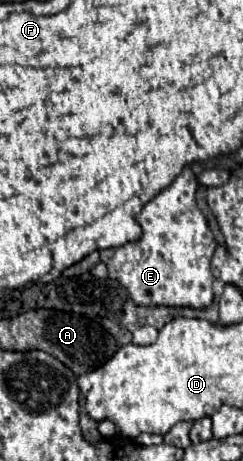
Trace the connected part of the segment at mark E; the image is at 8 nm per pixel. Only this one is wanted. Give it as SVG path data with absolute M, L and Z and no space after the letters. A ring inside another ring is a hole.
M186 166L180 176L156 194L138 214L138 222L144 230L140 240L122 248L100 250L100 260L106 262L110 278L118 280L136 304L192 308L206 308L212 304L214 276L210 272L210 258L216 250L216 242L204 214L196 206L196 188L198 180Z

